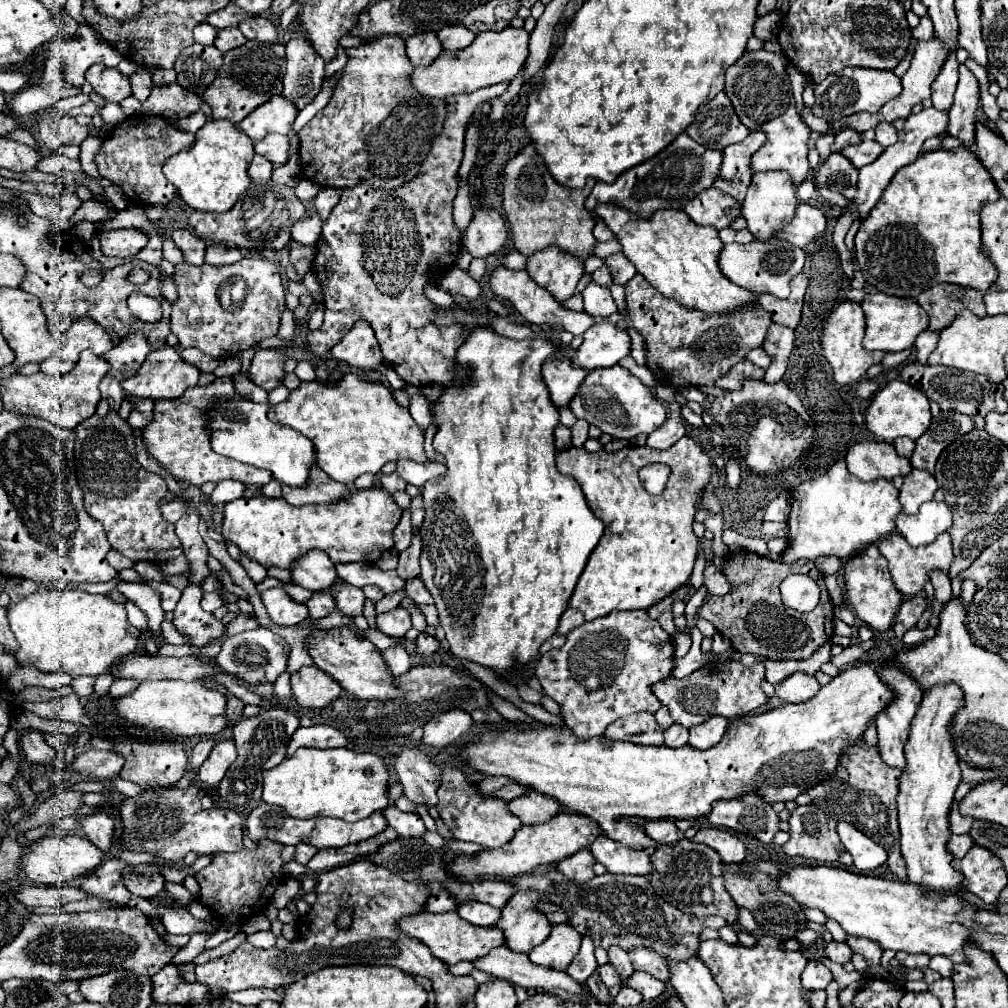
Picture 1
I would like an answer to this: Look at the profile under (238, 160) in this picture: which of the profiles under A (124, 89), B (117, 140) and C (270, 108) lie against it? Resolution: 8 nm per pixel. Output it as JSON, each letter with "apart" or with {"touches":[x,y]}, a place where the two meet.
{"A":"apart","B":{"touches":[171,156]},"C":{"touches":[244,132]}}

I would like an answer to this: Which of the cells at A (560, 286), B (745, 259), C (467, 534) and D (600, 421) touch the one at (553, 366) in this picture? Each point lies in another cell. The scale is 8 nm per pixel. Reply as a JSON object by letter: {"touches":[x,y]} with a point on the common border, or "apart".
{"A":"apart","B":"apart","C":{"touches":[544,380]},"D":{"touches":[578,388]}}

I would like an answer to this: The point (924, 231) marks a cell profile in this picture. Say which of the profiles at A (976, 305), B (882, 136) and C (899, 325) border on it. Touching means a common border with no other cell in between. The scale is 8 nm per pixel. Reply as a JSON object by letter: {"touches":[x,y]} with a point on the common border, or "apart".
{"A":{"touches":[931,287]},"B":"apart","C":{"touches":[895,295]}}

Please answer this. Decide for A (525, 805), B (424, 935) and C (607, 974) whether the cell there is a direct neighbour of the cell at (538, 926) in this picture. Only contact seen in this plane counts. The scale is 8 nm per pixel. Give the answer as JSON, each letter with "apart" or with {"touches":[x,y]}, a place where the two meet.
{"A":"apart","B":{"touches":[503,933]},"C":"apart"}

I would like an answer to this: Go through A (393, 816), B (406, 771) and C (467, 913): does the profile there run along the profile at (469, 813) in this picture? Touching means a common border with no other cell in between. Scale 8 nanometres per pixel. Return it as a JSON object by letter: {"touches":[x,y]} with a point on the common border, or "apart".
{"A":"apart","B":{"touches":[438,786]},"C":"apart"}

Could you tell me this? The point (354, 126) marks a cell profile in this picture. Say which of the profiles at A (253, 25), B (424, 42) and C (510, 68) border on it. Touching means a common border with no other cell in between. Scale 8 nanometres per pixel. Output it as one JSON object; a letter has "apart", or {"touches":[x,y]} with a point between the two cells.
{"A":"apart","B":{"touches":[407,54]},"C":{"touches":[419,92]}}

